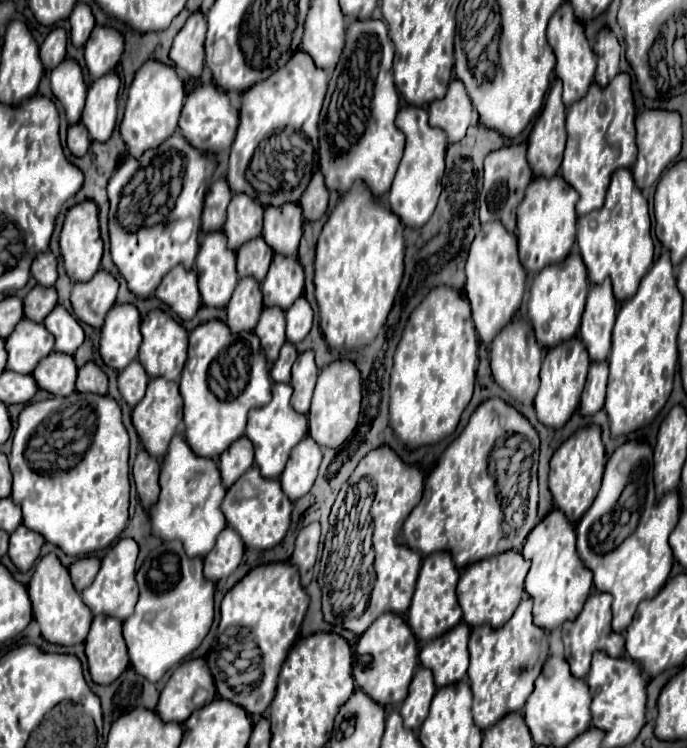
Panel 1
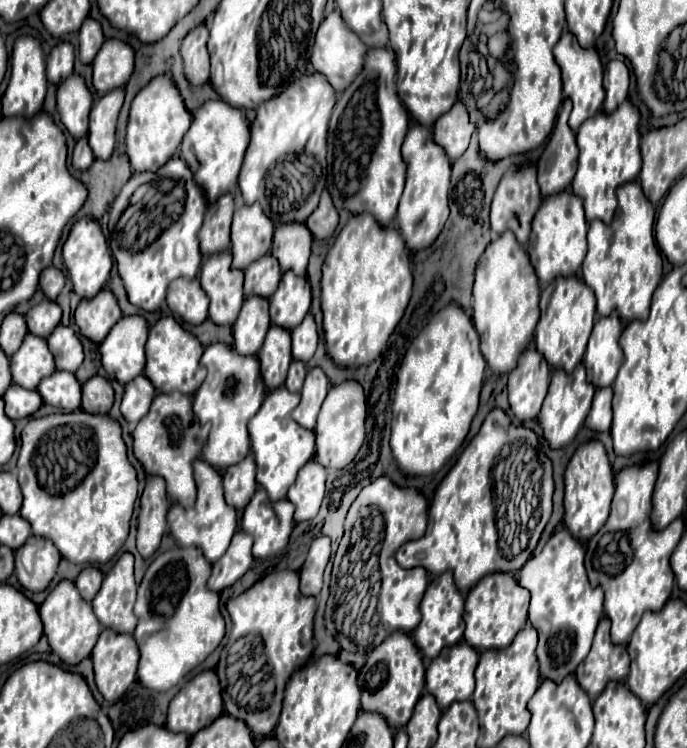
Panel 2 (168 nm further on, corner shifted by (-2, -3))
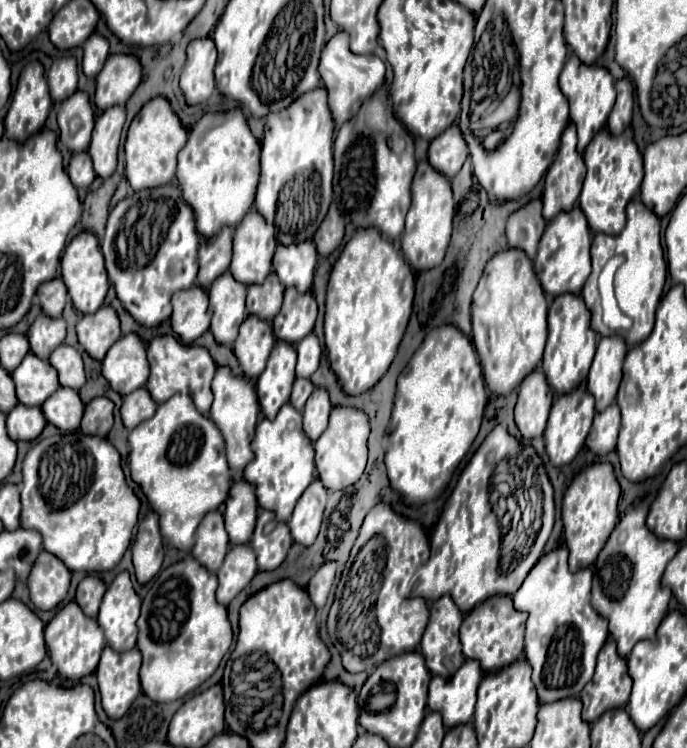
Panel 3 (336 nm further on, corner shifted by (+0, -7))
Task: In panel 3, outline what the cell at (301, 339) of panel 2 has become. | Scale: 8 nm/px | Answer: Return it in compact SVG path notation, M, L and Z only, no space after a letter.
M309 333L305 339L301 339L297 345L297 377L311 377L311 373L319 367L321 359L321 347L315 333Z

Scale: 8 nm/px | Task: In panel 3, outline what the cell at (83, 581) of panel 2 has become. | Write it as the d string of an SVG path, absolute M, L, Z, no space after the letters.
M85 577L79 585L77 585L77 593L75 593L75 601L79 603L79 607L85 611L85 615L95 617L101 605L101 597L105 593L105 583L99 577Z

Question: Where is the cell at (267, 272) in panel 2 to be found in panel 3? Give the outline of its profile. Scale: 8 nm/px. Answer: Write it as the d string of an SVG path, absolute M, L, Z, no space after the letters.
M269 273L263 283L253 283L247 287L247 311L261 319L277 315L281 309L283 291L285 287L279 283L277 275Z

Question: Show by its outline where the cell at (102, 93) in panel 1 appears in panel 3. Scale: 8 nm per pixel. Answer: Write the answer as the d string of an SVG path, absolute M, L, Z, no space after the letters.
M109 107L95 119L95 129L87 153L99 177L111 177L117 167L119 137L125 123L125 107Z

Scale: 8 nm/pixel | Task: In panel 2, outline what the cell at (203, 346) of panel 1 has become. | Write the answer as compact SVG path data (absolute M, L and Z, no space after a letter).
M215 343L205 347L201 365L207 369L207 377L201 389L193 395L193 413L199 417L201 423L211 423L209 439L203 449L203 459L213 467L229 467L249 455L251 445L247 423L259 411L267 395L259 373L259 361L257 357L241 357L231 347Z

